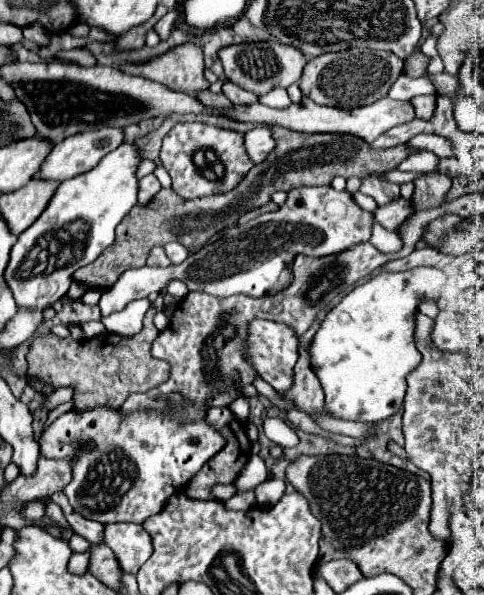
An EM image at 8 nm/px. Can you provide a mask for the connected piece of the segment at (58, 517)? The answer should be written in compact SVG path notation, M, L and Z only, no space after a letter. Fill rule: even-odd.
M47 502L47 518L53 520L57 526L61 526L61 528L65 528L65 530L71 530L71 526L67 526L67 522L65 522L63 510L61 510L55 502Z

